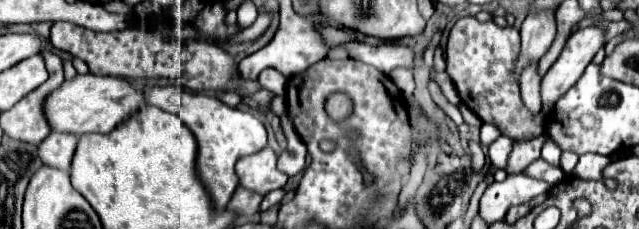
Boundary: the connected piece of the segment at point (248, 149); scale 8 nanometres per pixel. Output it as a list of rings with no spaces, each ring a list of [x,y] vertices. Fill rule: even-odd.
[[[193,92],[183,94],[183,108],[179,116],[197,140],[197,176],[201,182],[205,182],[213,208],[223,210],[239,184],[235,178],[235,162],[267,146],[265,126],[249,112],[231,108],[215,96]]]

